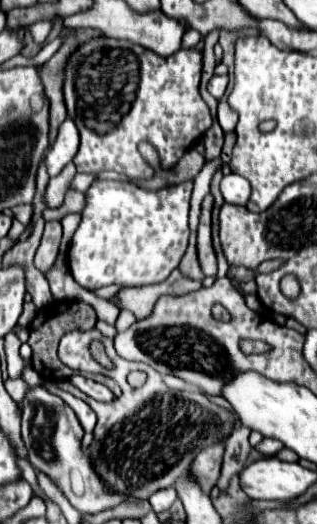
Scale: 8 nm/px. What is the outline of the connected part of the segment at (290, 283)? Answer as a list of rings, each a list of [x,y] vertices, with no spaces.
[[[291,274],[286,275],[280,282],[280,289],[283,295],[291,299],[295,299],[300,293],[300,285],[298,280]]]

